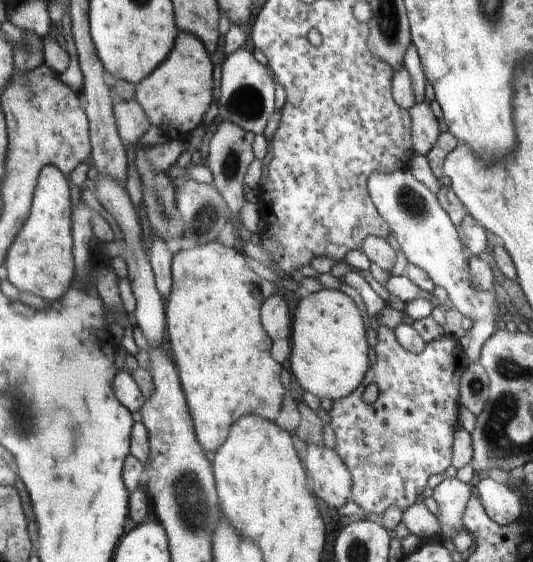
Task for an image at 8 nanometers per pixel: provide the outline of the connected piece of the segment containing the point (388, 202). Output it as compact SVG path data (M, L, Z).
M409 169L394 171L394 173L375 171L369 177L368 189L373 203L377 206L377 211L393 229L394 237L404 251L408 263L423 269L435 286L446 290L453 307L472 320L472 326L458 340L465 348L469 363L478 361L482 347L496 333L494 315L498 311L498 305L492 293L484 293L484 289L478 289L478 285L474 283L473 271L470 263L466 267L466 261L462 255L462 243L456 235L454 225L450 223L450 217L438 205L436 197L420 181L416 181L410 175Z

